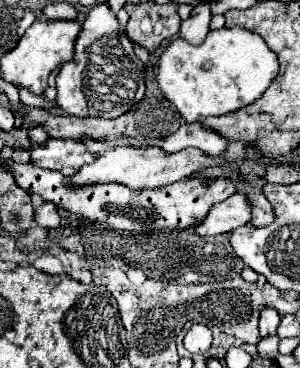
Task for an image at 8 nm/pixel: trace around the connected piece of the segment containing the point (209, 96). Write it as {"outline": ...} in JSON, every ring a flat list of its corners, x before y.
{"outline":[[243,27,209,31,201,45,173,39,159,57,157,85,169,103,177,107,187,123,209,115,227,115,259,99,271,85,279,69,277,55,265,47,265,41]]}

